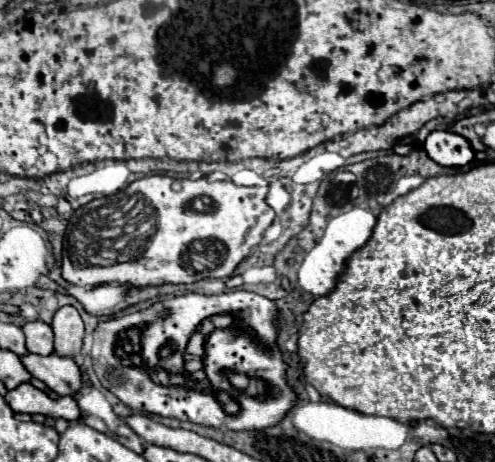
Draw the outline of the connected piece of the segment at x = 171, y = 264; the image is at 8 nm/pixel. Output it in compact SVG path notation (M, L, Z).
M152 174L134 180L116 196L104 196L78 208L66 230L62 276L76 286L122 282L132 288L156 284L188 284L202 278L228 278L248 256L250 246L260 244L266 228L274 220L274 210L266 204L268 186L236 186L234 182L210 182L202 178L170 178Z

